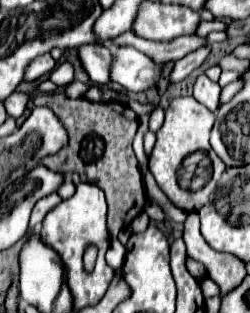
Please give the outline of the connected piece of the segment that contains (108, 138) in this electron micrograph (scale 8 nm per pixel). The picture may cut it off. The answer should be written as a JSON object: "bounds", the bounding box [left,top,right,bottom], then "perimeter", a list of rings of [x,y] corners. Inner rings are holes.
{"bounds":[33,88,147,238],"perimeter":[[[63,88],[49,94],[37,92],[33,96],[33,104],[51,108],[69,132],[69,144],[55,156],[43,158],[43,164],[55,172],[77,172],[85,182],[99,186],[105,192],[109,204],[109,234],[111,238],[117,238],[117,234],[125,230],[133,222],[133,218],[137,218],[143,212],[147,204],[139,162],[131,148],[139,126],[137,114],[121,102],[95,104],[87,98],[67,98]]]}

